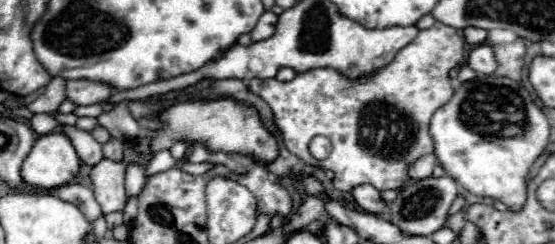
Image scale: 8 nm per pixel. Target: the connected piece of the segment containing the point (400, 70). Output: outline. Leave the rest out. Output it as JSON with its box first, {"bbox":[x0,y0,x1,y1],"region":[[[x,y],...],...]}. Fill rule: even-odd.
{"bbox":[249,23,465,191],"region":[[[435,23],[431,29],[419,31],[419,35],[395,55],[393,63],[389,63],[387,67],[371,75],[349,79],[347,75],[335,69],[323,67],[323,69],[309,69],[305,73],[297,73],[293,81],[285,81],[285,83],[277,79],[251,79],[249,89],[261,95],[269,103],[275,115],[275,123],[283,135],[285,147],[307,165],[333,171],[335,189],[351,191],[353,187],[363,183],[369,183],[379,191],[399,189],[409,179],[407,167],[415,159],[433,153],[429,121],[433,113],[453,97],[449,69],[463,63],[463,59],[465,59],[465,39],[461,37],[461,33],[445,23]],[[315,135],[325,135],[333,143],[331,155],[323,161],[317,161],[309,153],[309,141]]]}

